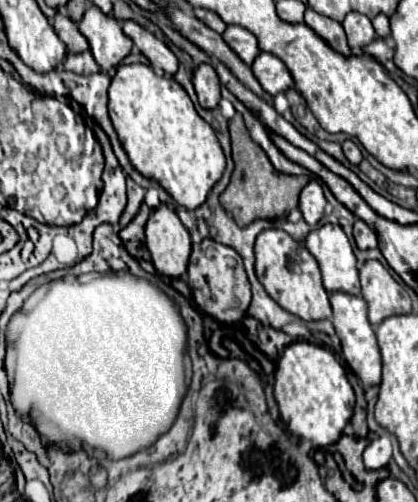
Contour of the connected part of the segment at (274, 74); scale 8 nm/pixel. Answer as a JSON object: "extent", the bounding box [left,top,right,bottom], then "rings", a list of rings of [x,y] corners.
{"extent":[252,52,294,94],"rings":[[[260,52],[260,56],[252,64],[252,72],[268,94],[280,94],[294,88],[294,78],[290,78],[290,70],[282,66],[282,60],[274,54]]]}

